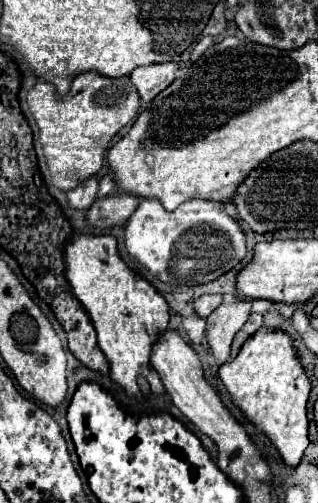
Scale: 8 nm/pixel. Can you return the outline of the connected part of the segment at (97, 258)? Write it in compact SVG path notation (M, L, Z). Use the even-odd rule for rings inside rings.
M74 234L66 246L66 280L94 322L98 344L110 362L112 380L130 396L140 396L136 380L144 376L152 392L162 394L164 386L150 366L150 352L158 334L168 328L168 304L146 278L126 266L118 254L116 238L110 234Z

